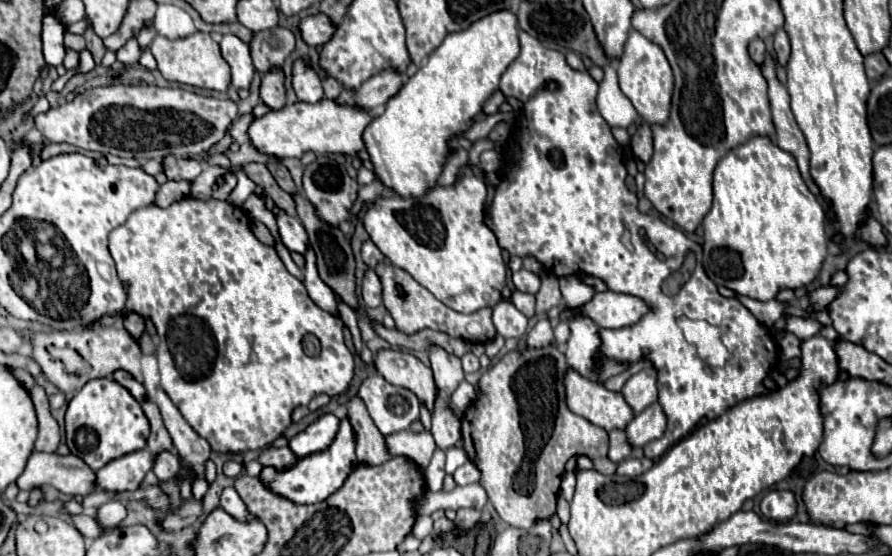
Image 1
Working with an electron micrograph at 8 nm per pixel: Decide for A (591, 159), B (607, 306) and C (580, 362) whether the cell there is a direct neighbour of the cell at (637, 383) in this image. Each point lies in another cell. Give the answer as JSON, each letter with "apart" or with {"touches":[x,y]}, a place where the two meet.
{"A":{"touches":[656,383]},"B":"apart","C":"apart"}

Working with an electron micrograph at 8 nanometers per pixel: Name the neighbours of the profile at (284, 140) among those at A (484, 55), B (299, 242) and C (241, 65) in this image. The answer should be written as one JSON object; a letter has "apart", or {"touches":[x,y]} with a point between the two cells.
{"A":{"touches":[362,133]},"B":"apart","C":"apart"}

